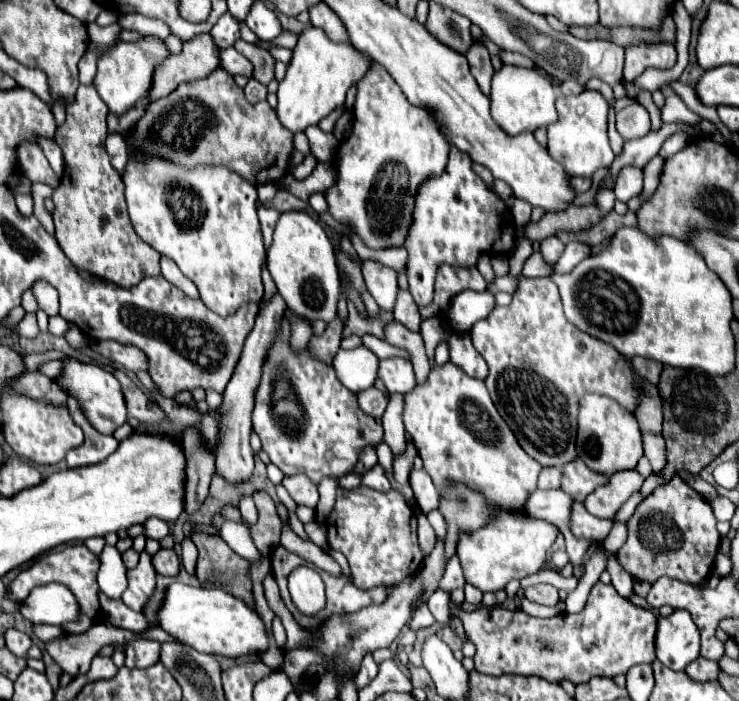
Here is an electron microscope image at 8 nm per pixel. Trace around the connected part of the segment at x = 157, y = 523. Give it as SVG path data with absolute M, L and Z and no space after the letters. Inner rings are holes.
M148 518L144 522L144 528L146 528L146 536L154 538L154 540L162 540L166 534L170 534L170 528L168 528L168 522L160 520L160 518Z

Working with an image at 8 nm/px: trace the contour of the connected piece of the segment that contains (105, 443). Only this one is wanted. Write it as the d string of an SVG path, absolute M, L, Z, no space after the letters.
M68 398L68 410L72 414L72 420L82 428L84 432L84 444L78 446L78 448L72 448L68 454L66 454L66 462L70 468L78 468L78 466L88 466L88 464L96 464L96 462L102 462L104 458L108 458L116 446L118 446L118 440L114 436L104 436L100 434L96 428L92 428L80 406L76 404L74 398Z

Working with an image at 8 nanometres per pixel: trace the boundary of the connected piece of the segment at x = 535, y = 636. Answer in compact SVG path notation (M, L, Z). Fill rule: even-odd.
M598 582L588 596L588 604L578 614L562 612L552 618L534 618L522 610L506 610L502 606L494 606L494 608L478 606L476 610L468 612L452 600L450 600L450 610L462 620L466 638L476 646L476 654L474 654L476 670L490 676L520 674L520 676L538 676L538 678L544 678L548 682L558 682L558 684L562 680L570 680L572 684L582 684L582 682L588 682L592 676L612 678L618 674L626 674L636 664L642 664L642 662L652 664L656 660L654 644L656 644L658 618L654 616L650 608L636 606L630 598L620 596L612 584Z

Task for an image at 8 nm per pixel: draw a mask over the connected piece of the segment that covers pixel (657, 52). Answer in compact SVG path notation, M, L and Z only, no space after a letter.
M648 44L648 46L632 46L626 48L626 64L624 78L628 82L636 80L646 68L672 68L676 64L676 50L672 44Z

